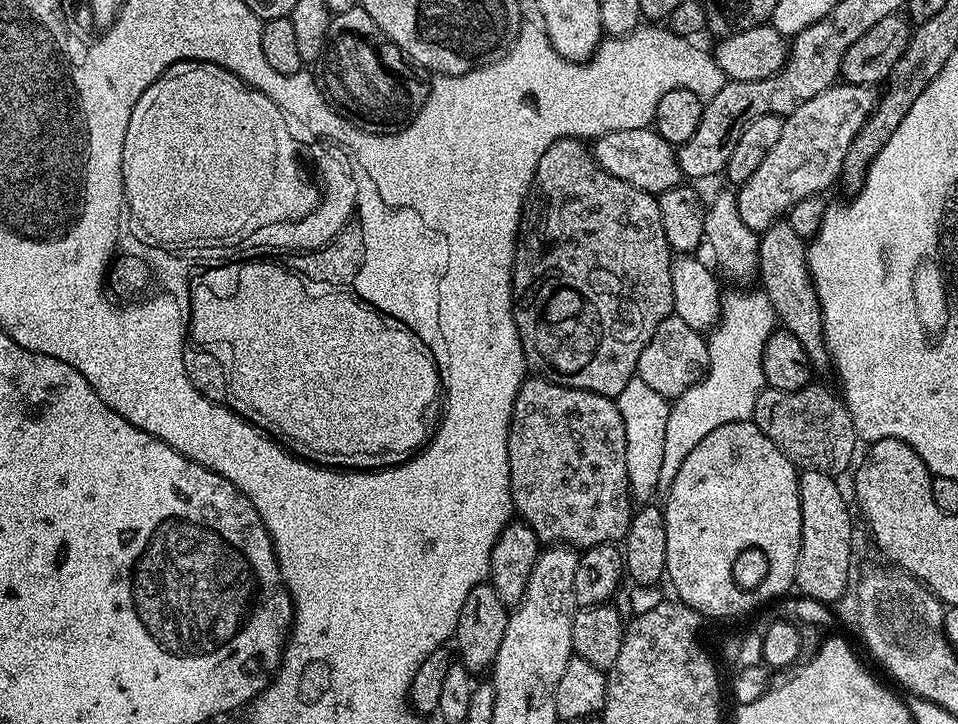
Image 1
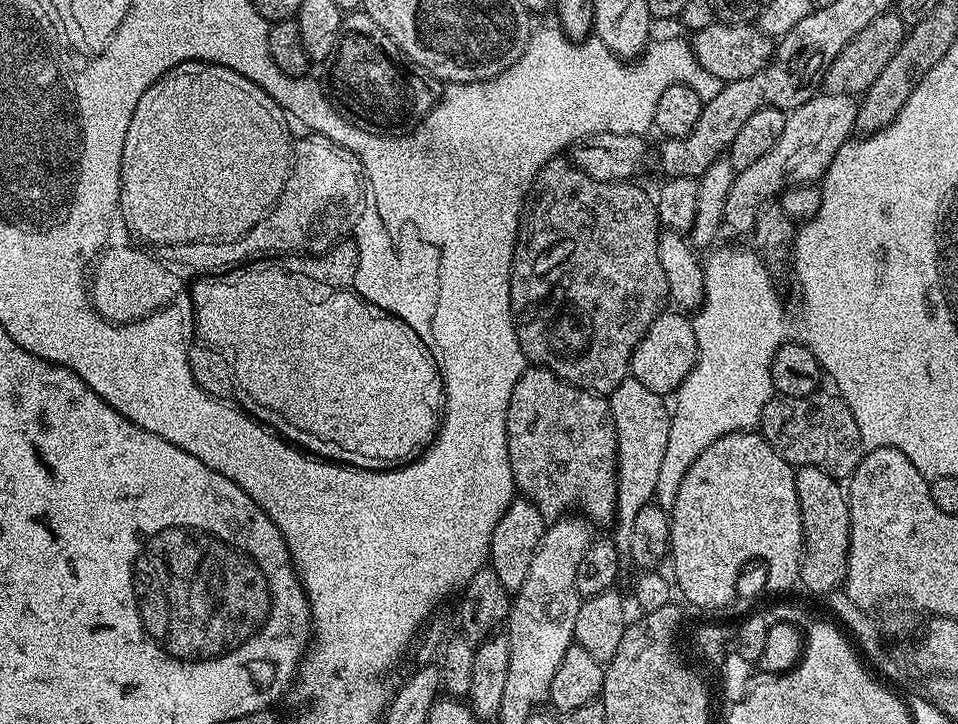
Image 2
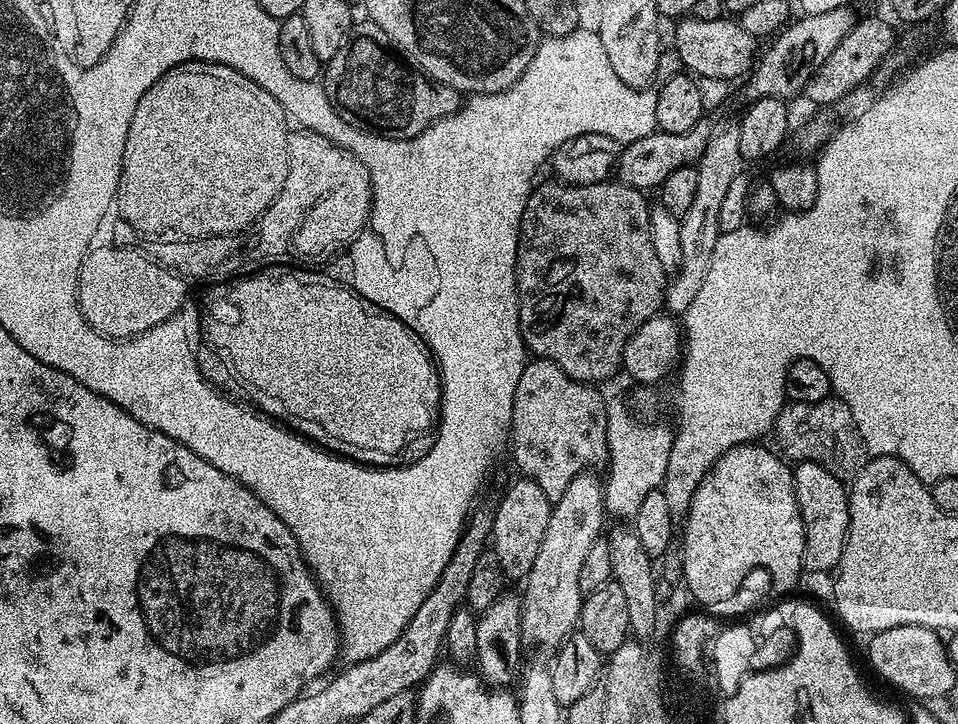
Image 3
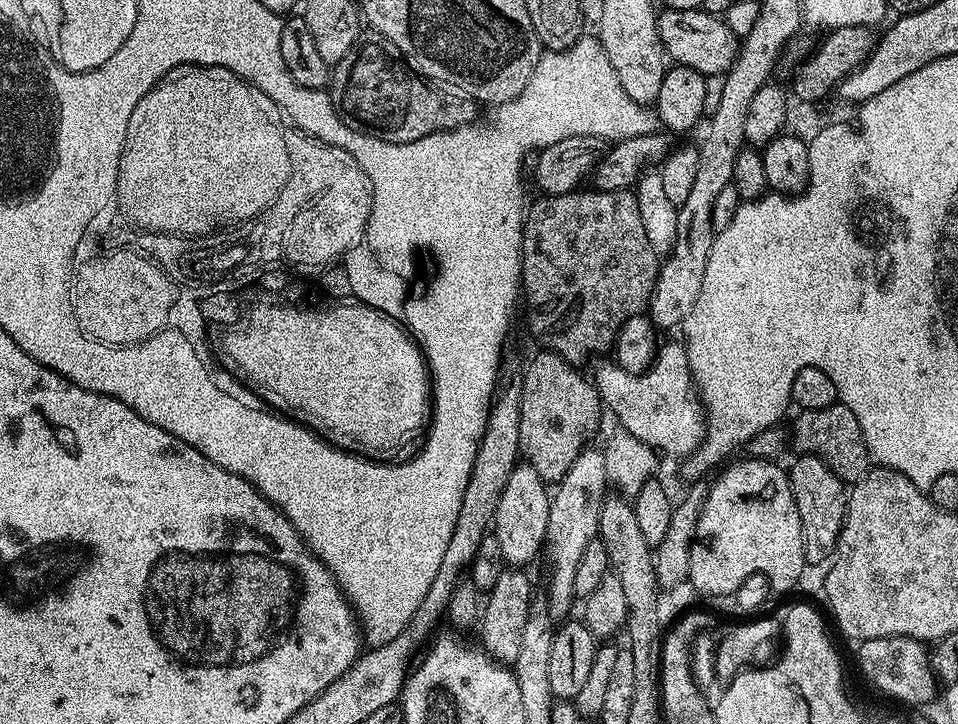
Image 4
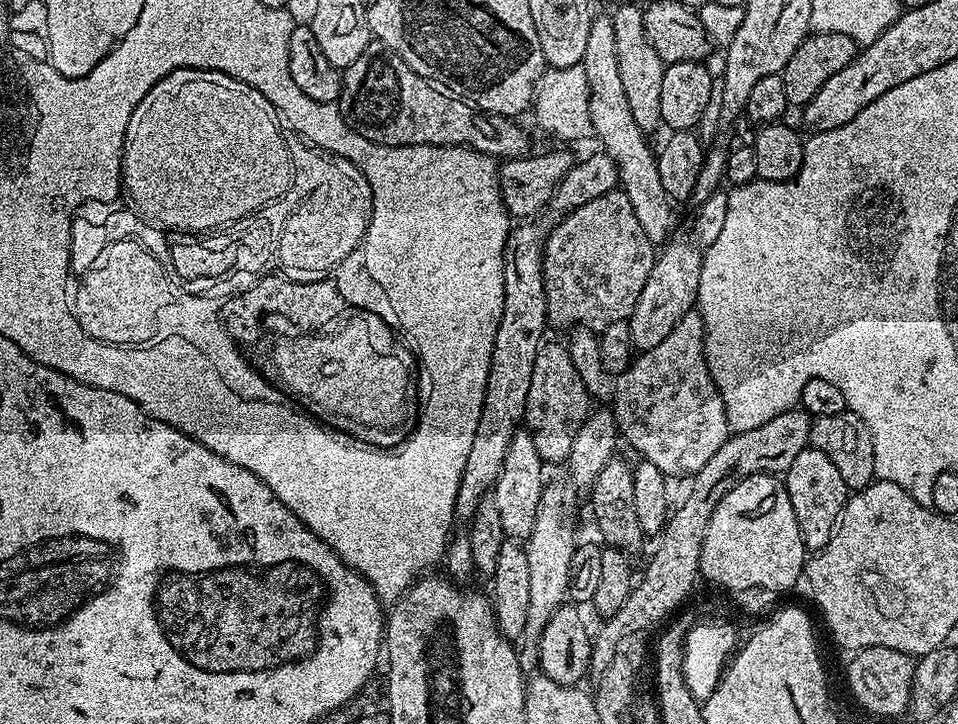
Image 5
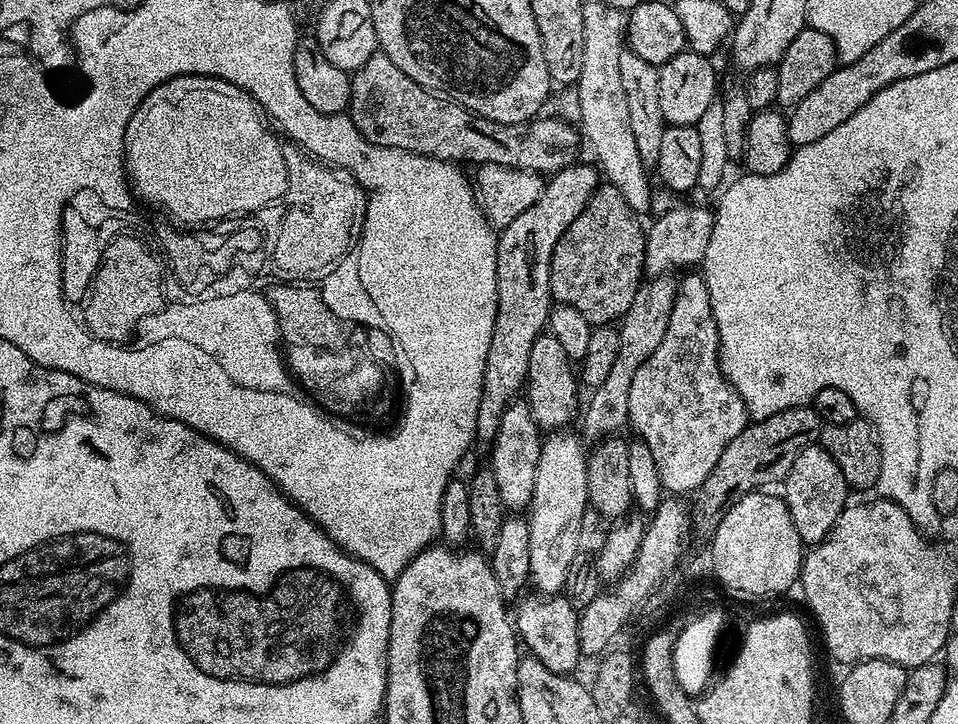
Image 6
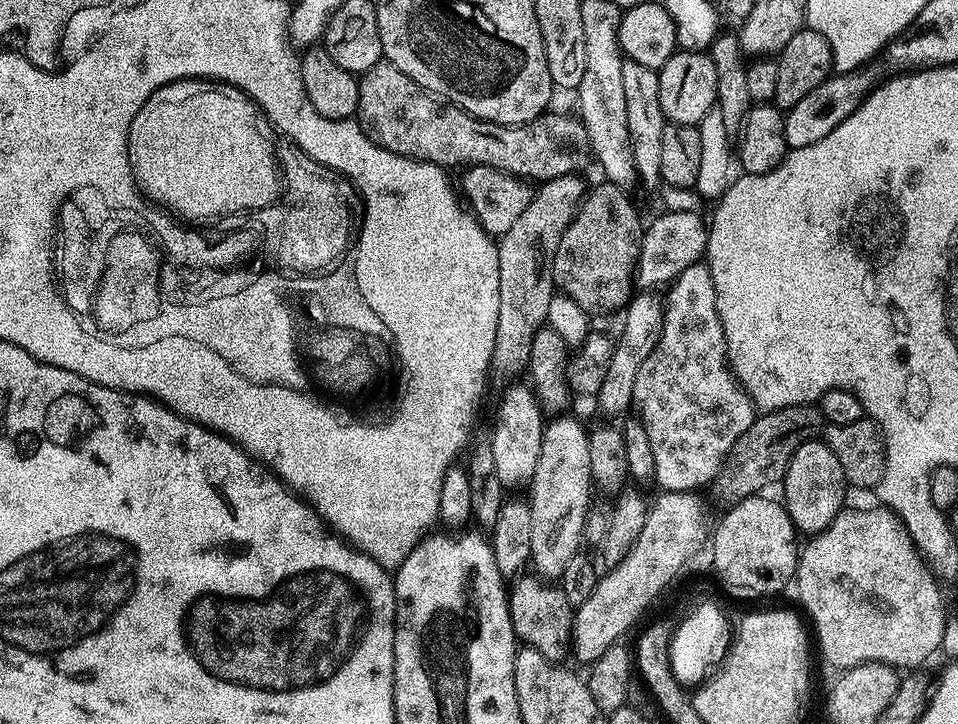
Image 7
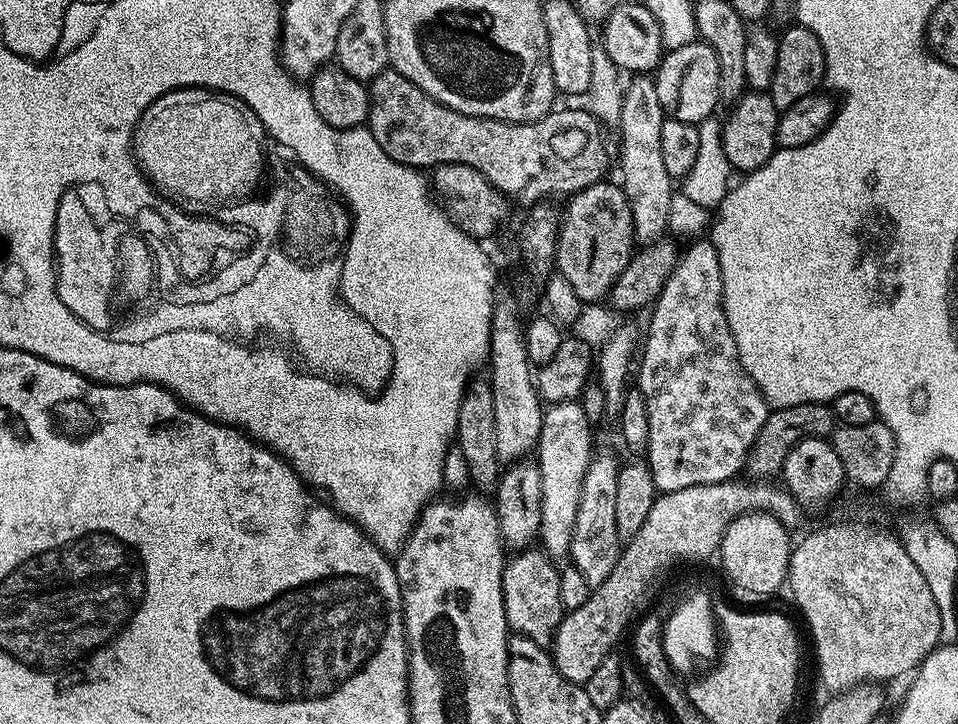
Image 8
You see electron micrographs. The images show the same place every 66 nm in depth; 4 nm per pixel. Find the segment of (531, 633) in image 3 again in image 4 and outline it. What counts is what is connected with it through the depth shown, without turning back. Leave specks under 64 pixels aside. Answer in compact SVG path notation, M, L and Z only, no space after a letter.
M589 446L581 450L578 458L574 458L574 466L566 470L551 493L546 550L549 551L548 560L552 563L552 573L548 576L547 611L553 617L564 618L569 615L568 607L576 596L574 574L578 570L578 561L582 559L582 550L586 550L588 543L597 539L600 530L599 514L609 488L603 451L599 447Z

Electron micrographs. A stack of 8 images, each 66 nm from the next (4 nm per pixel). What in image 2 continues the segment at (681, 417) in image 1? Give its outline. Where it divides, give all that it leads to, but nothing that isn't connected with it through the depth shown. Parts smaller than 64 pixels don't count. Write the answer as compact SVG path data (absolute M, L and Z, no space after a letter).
M751 247L719 248L715 249L717 252L704 264L704 303L695 309L691 317L696 339L696 365L676 389L676 409L674 406L670 412L666 455L663 457L654 497L655 503L669 510L675 504L683 479L707 448L731 432L746 432L759 425L762 410L774 398L772 359L789 339L788 316L784 313L784 304L780 301L775 286L772 285L769 265Z

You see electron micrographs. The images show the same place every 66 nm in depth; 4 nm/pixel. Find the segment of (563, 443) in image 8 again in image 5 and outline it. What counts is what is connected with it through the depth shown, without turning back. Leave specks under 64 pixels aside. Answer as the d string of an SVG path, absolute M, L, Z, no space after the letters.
M549 483L542 494L542 502L538 506L538 518L534 520L534 530L526 541L528 553L526 554L526 562L530 562L530 614L526 618L526 630L524 635L518 641L518 655L520 658L520 669L525 674L532 674L537 671L540 663L540 635L546 626L546 622L550 622L552 615L559 608L565 607L568 600L568 583L570 582L570 562L572 555L577 550L578 539L576 540L576 526L572 518L575 502L572 501L574 495L573 489L567 483L552 484Z

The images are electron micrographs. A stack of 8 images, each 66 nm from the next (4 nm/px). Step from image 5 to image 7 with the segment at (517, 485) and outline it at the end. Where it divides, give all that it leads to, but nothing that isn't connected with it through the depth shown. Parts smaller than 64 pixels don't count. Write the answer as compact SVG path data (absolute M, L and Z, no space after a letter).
M512 384L501 394L500 405L496 408L496 421L493 422L490 433L494 466L498 469L498 478L506 486L522 483L525 485L531 481L534 466L538 466L538 453L542 451L546 416L540 413L542 404L535 391L525 384Z

